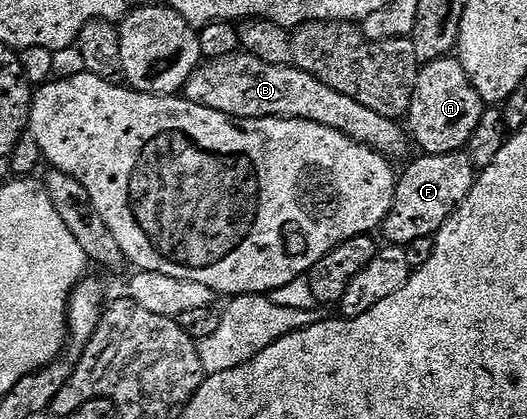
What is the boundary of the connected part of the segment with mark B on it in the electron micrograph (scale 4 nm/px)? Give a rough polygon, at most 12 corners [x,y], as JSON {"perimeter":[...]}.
{"perimeter":[[204,59],[186,99],[337,128],[396,158],[409,136],[291,64]]}

